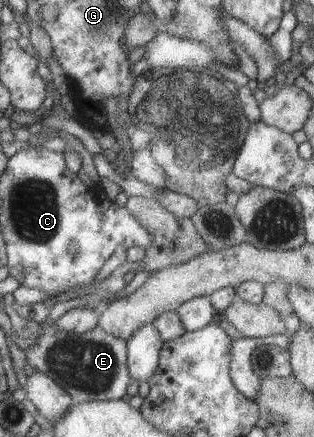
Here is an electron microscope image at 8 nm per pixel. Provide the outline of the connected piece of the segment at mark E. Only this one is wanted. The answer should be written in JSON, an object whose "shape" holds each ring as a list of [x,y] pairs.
{"shape":[[[53,319],[41,324],[39,338],[26,348],[26,376],[39,371],[51,376],[77,403],[110,401],[123,398],[129,388],[132,374],[128,365],[128,341],[107,332],[103,327],[81,333],[65,332]]]}

